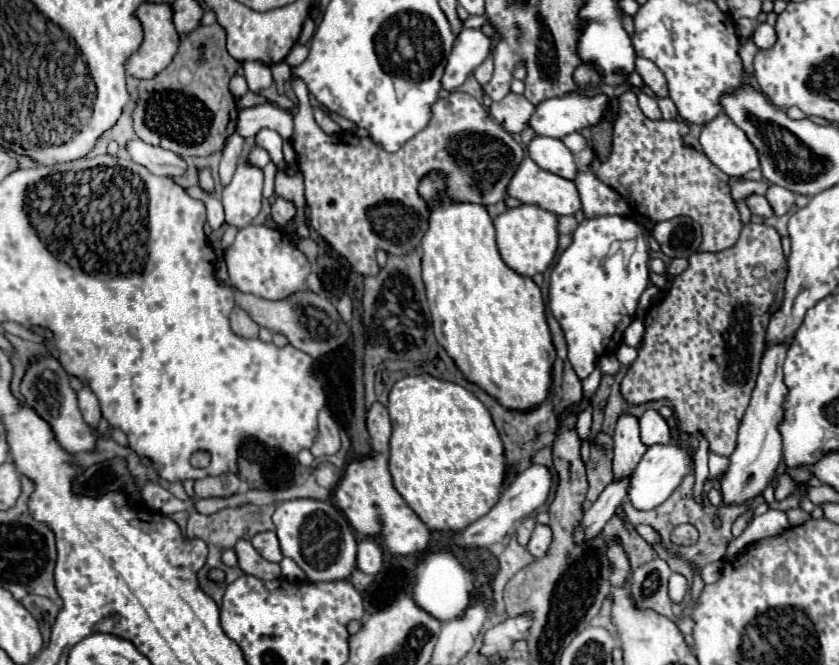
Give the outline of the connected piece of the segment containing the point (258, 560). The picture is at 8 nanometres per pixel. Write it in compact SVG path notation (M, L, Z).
M239 540L235 544L235 552L239 556L239 568L245 574L251 574L259 580L275 580L281 576L281 566L265 560L247 540Z

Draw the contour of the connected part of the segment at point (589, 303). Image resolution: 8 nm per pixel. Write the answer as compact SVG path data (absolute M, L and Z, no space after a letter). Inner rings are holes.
M601 216L583 220L573 232L571 246L559 256L549 282L549 306L557 322L561 324L567 348L569 362L573 364L575 374L585 380L593 370L599 356L605 352L615 352L623 342L623 332L631 324L639 298L649 286L649 250L645 236L635 220L623 216ZM635 240L637 250L629 262L629 270L623 270L619 254L611 258L611 270L607 274L599 268L599 260L605 258L613 242Z

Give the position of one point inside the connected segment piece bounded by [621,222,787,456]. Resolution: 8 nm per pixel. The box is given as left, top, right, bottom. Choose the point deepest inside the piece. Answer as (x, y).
(704, 342)

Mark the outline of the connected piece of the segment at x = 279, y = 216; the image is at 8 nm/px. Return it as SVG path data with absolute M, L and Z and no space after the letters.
M277 198L275 204L271 206L271 218L279 230L285 230L285 226L293 220L293 216L295 216L295 206L283 198Z

